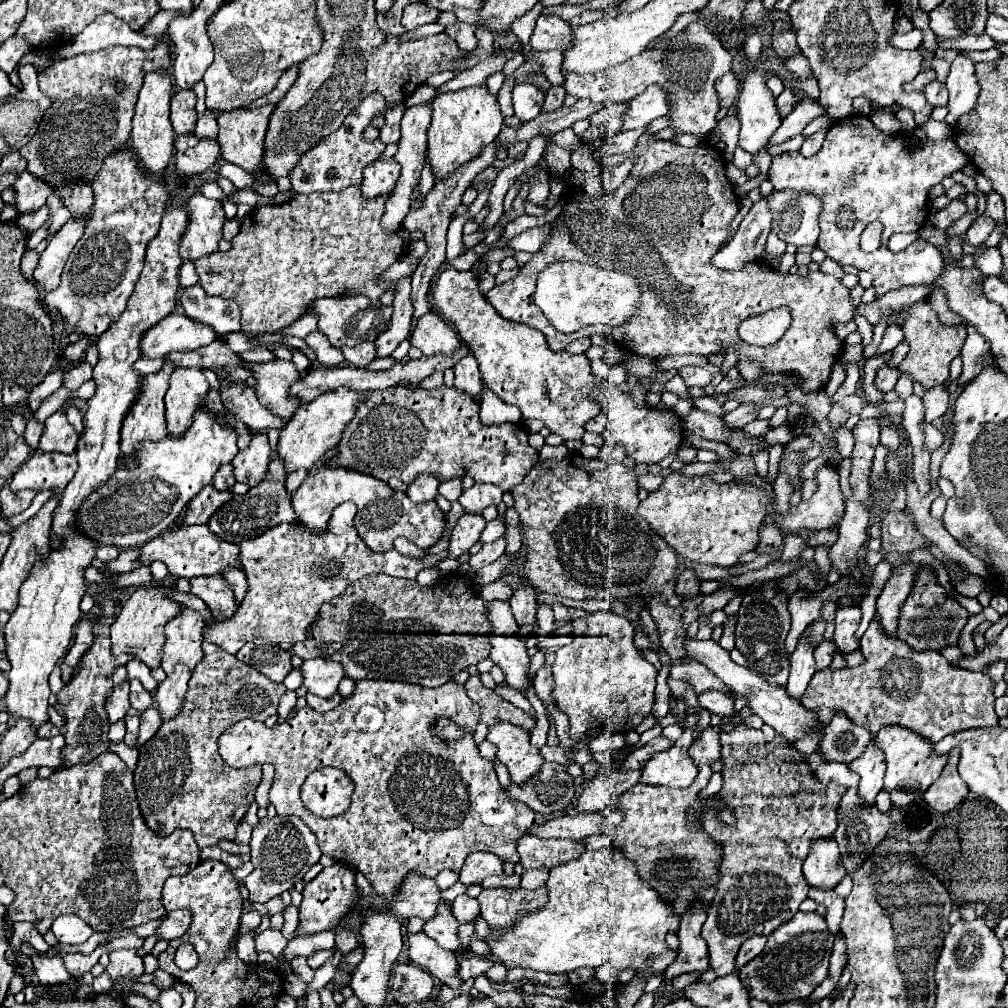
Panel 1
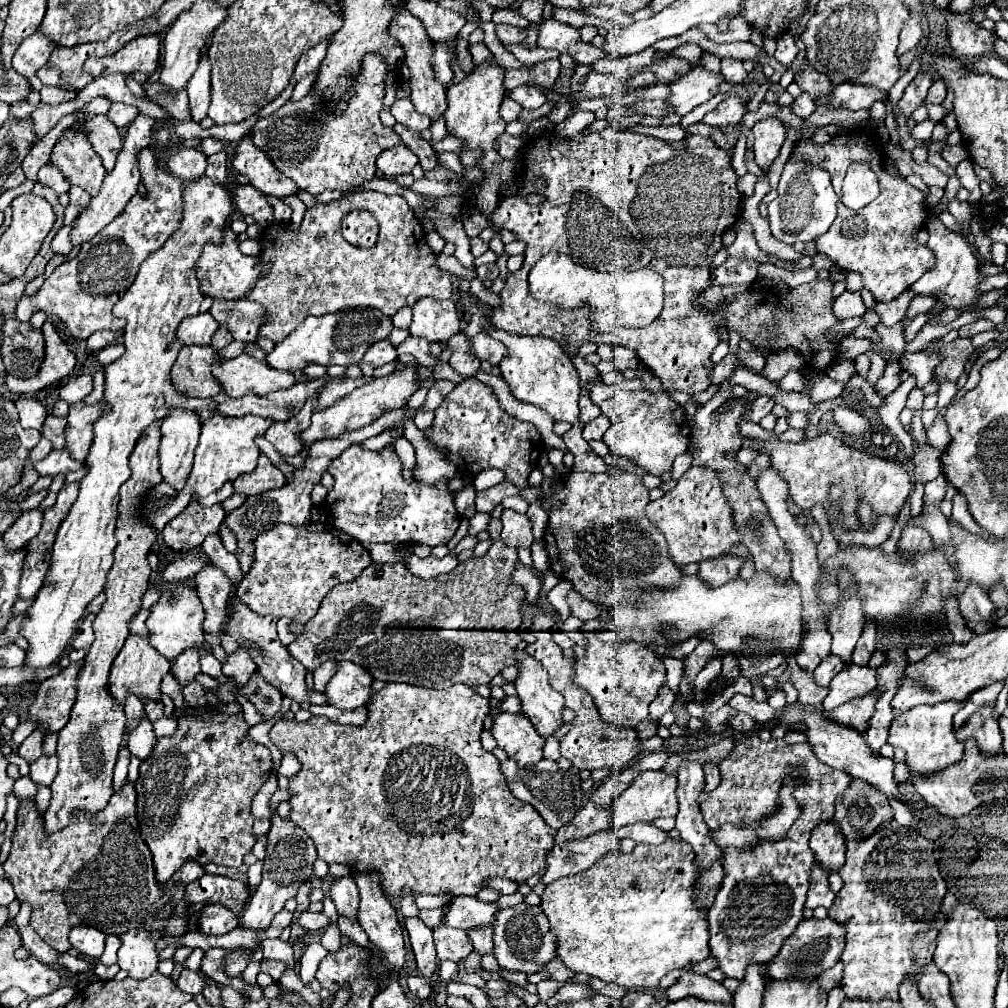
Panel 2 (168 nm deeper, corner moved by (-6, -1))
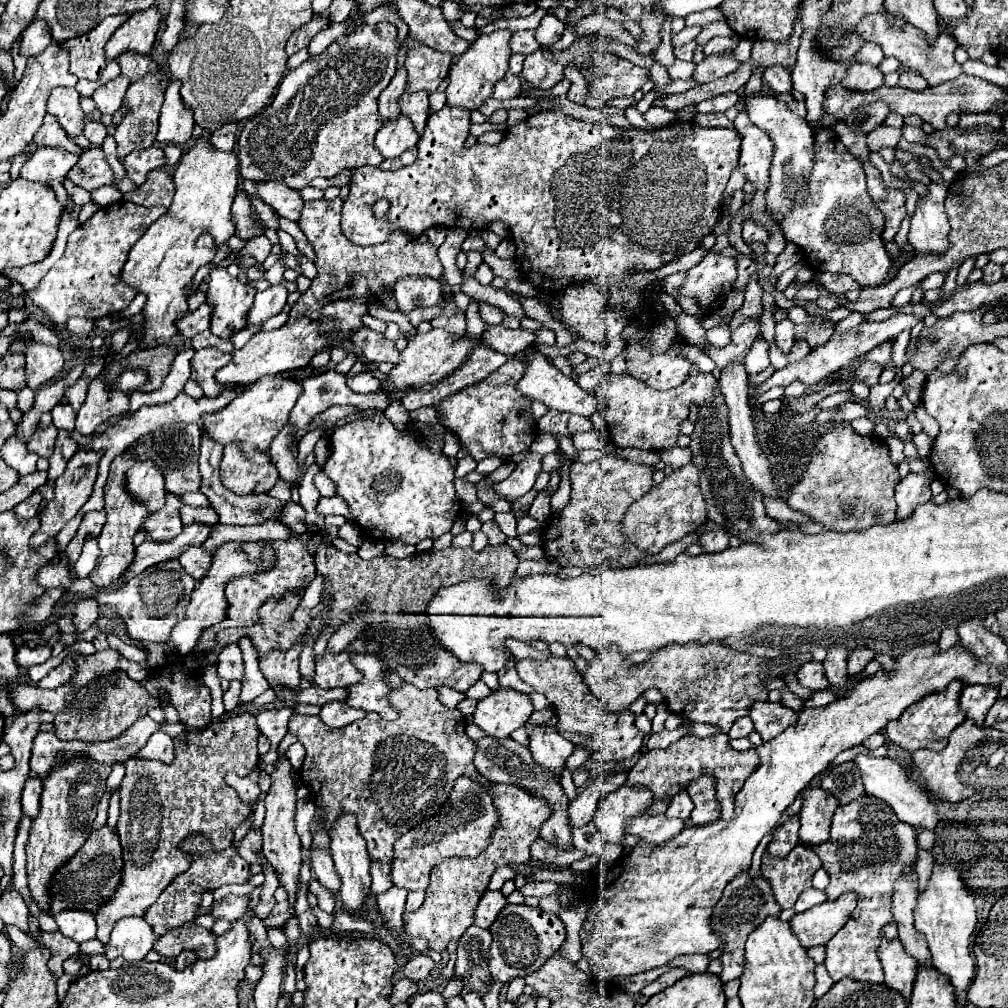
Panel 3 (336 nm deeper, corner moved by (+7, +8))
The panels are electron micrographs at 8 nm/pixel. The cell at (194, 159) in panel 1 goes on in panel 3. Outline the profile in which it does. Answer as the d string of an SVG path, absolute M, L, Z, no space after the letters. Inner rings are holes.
M150 146L150 148L142 148L142 150L134 150L130 152L130 156L124 160L124 168L128 178L140 186L146 180L146 174L154 168L162 168L166 164L166 154L162 148L158 146Z

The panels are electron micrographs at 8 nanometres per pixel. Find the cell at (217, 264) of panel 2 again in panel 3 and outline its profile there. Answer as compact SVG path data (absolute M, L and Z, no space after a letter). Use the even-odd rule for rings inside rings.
M214 268L206 286L206 304L214 308L210 332L220 338L230 338L236 330L246 326L242 316L252 306L256 288L246 288L246 284L230 276L226 268Z

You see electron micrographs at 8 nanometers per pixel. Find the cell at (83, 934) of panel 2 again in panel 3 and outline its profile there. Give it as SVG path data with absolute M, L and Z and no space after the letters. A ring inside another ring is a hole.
M68 910L68 912L60 912L58 916L54 916L54 920L60 932L78 944L96 938L96 920L90 912Z

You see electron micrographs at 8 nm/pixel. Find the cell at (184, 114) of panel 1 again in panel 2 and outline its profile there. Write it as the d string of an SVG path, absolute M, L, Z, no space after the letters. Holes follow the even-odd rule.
M143 83L143 89L147 95L151 95L151 101L161 105L163 109L167 109L173 119L177 121L189 121L189 99L185 89L177 91L177 93L169 93L169 91L161 91L161 83Z

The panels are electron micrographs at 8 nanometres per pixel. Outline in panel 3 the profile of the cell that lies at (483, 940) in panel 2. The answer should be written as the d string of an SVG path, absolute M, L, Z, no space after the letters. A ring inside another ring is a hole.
M470 926L458 940L456 948L456 968L454 974L464 978L464 992L484 992L484 982L488 976L488 944L492 936L488 930Z

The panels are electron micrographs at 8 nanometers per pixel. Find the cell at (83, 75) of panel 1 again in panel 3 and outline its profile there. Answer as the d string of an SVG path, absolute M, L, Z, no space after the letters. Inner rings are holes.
M154 6L148 10L140 10L140 12L132 14L114 32L114 36L106 42L106 46L104 46L106 60L112 62L124 52L136 52L136 54L148 56L152 52L152 46L156 40L160 18L162 16L158 14L158 10Z

